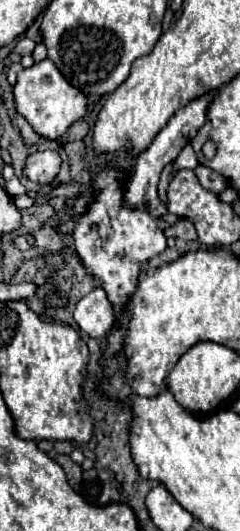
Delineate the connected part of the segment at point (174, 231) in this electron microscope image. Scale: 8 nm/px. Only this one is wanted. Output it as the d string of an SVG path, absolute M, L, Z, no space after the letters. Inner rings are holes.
M183 217L175 225L167 227L163 233L165 233L165 237L179 237L179 239L185 239L185 241L197 239L197 233L195 233L193 223L191 221L185 221Z

